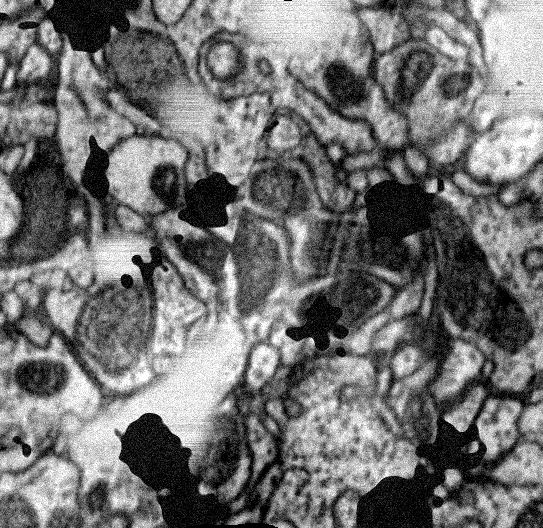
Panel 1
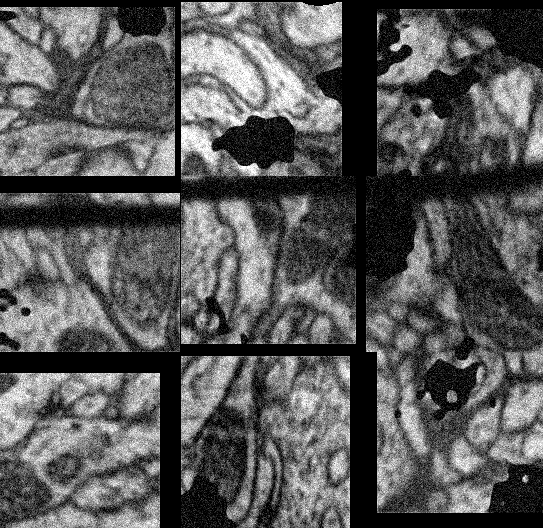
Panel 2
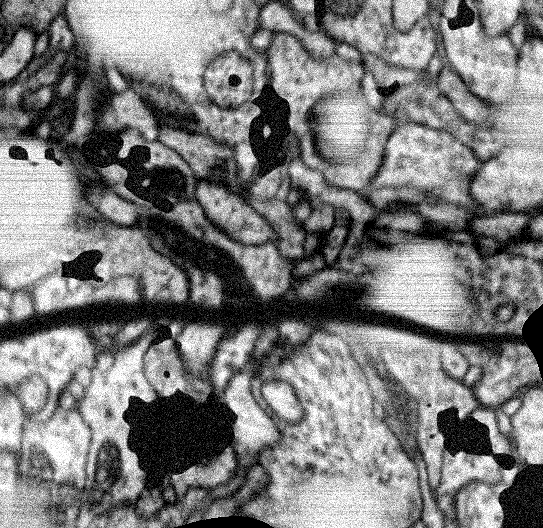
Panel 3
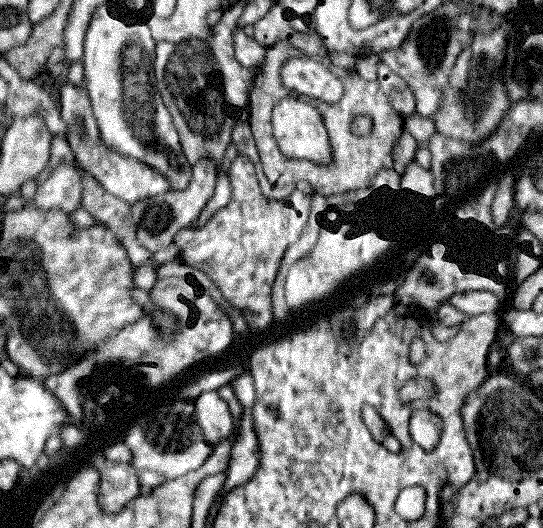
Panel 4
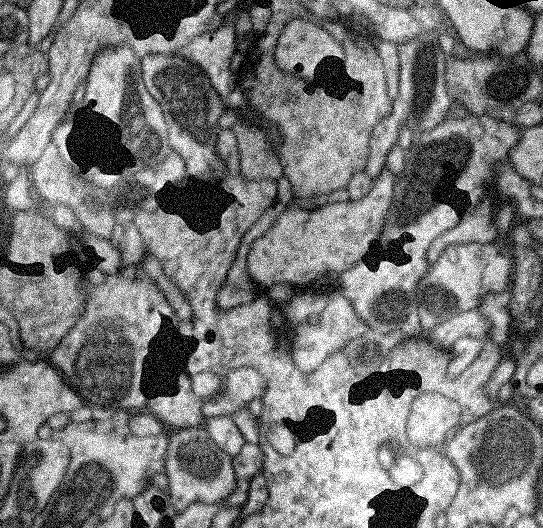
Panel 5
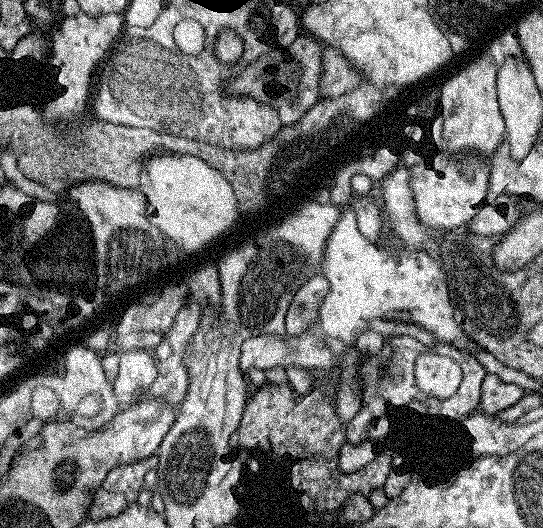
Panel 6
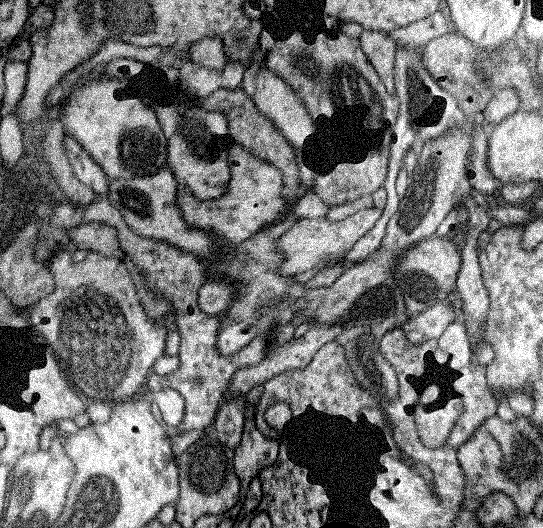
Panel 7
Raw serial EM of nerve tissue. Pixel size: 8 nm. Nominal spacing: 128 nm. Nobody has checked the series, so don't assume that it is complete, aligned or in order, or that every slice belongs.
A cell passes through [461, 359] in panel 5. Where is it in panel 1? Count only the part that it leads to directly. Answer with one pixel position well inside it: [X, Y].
[463, 364]

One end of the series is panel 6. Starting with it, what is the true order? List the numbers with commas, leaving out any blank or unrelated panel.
6, 2, 1, 3, 7, 5, 4

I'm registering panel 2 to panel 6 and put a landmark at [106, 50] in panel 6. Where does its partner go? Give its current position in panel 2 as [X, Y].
[92, 83]

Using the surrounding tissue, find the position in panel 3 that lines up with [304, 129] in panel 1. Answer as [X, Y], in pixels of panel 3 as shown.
[288, 172]

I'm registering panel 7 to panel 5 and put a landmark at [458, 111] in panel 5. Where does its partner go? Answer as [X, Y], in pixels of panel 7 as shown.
[456, 89]

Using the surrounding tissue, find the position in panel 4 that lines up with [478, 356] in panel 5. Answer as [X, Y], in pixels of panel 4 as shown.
[458, 328]

